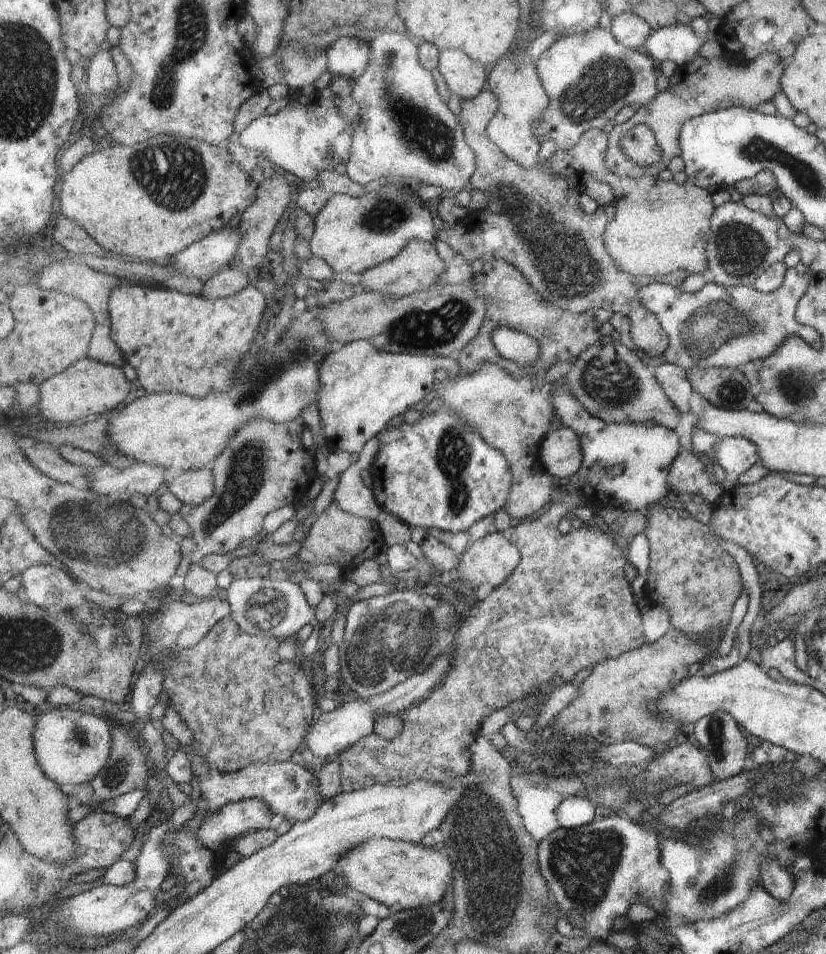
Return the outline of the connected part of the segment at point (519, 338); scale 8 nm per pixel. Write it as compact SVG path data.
M501 326L493 332L493 340L502 356L520 367L527 368L541 360L541 342L522 331Z

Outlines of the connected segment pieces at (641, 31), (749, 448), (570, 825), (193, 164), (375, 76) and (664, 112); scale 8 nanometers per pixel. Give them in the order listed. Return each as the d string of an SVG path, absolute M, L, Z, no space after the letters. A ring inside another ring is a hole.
M623 12L611 20L608 28L611 34L623 45L631 50L643 50L645 40L651 36L653 28L649 23L635 12Z
M723 437L717 442L714 463L719 464L727 476L736 478L759 463L757 448L741 437Z
M584 796L567 798L567 801L557 808L557 820L560 828L577 829L595 822L599 818L597 807Z
M177 135L156 136L154 139L143 141L135 146L125 146L106 141L99 145L99 149L95 154L83 158L70 171L62 172L59 179L62 181L60 212L65 218L69 218L73 222L79 222L105 250L117 255L120 254L125 258L133 258L133 261L145 262L157 262L173 258L173 256L177 256L179 252L183 252L185 248L191 246L194 242L203 240L206 236L211 236L213 232L223 230L233 220L233 216L243 214L247 208L253 206L253 203L257 200L257 191L259 190L259 184L254 183L251 176L249 176L249 172L245 172L245 168L233 158L233 154L231 154L227 144L223 144L223 146L210 145L201 140Z
M383 32L381 36L378 36L369 43L371 56L367 70L361 78L355 81L353 87L352 96L357 100L357 104L361 104L361 114L359 124L357 124L357 130L355 130L354 147L351 149L351 158L346 164L346 174L349 175L349 178L351 178L353 182L368 187L374 186L385 178L415 178L415 180L419 180L419 182L445 188L445 190L454 190L457 192L470 189L473 175L477 172L477 156L475 156L475 152L471 150L471 146L467 144L467 134L464 132L465 126L461 126L460 116L455 116L455 114L451 112L451 108L447 106L447 102L443 102L443 98L441 98L441 94L439 94L439 88L437 88L437 84L435 84L435 80L433 80L433 74L423 66L420 60L420 46L417 46L417 44L413 42L411 35L404 35L400 32Z
M763 52L745 66L734 65L727 55L716 60L707 60L695 56L689 64L678 65L674 74L669 78L669 85L665 91L660 92L655 100L647 106L641 107L628 121L616 125L610 132L610 143L605 160L607 166L619 178L639 180L643 176L657 177L673 158L681 156L679 136L681 128L694 118L705 113L726 109L729 107L743 107L753 109L757 105L771 100L780 91L780 76L782 75L779 58L773 52ZM644 124L653 129L657 136L659 146L663 150L663 160L655 166L641 166L621 150L621 138L635 125Z

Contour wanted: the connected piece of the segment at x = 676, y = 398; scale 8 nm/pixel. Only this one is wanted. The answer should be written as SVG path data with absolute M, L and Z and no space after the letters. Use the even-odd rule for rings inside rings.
M664 363L654 364L653 372L663 386L669 400L679 408L681 416L689 416L691 412L691 381L688 378L688 371L676 364Z

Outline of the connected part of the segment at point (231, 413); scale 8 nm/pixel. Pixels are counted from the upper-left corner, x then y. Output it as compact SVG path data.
M314 311L306 312L297 320L292 319L281 340L261 348L257 366L251 372L249 380L243 384L235 384L231 392L211 392L207 398L190 398L181 392L144 394L109 415L107 434L111 438L111 444L127 459L135 458L149 466L162 466L174 473L205 468L209 462L214 462L223 454L233 436L253 418L269 418L275 424L287 424L302 416L303 410L318 400L319 368L325 362L325 356L345 345L329 340L329 336L325 334L325 324L314 317Z

